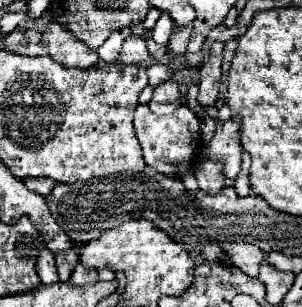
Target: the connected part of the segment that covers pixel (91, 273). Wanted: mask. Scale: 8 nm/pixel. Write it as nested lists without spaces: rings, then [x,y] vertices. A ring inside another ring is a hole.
[[[77,264],[69,282],[71,284],[87,284],[87,282],[95,282],[95,280],[97,280],[97,270],[95,268],[83,268],[81,264]]]

